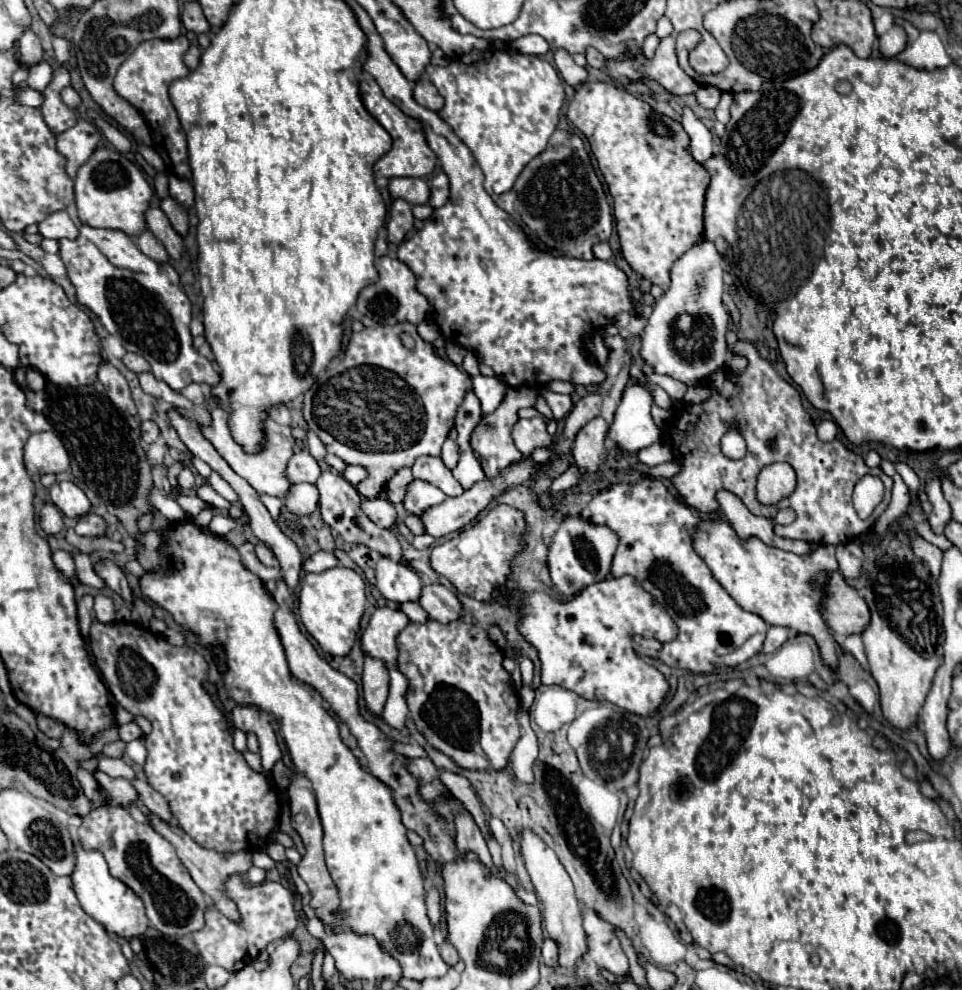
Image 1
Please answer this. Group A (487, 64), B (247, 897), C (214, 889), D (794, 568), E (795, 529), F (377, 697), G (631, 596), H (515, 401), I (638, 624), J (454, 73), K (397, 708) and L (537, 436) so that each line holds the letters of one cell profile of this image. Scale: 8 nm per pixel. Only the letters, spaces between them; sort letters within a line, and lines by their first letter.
A J
B
C
D
E
F
G I
H
K
L

